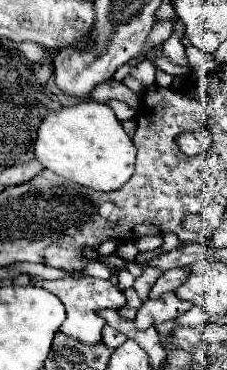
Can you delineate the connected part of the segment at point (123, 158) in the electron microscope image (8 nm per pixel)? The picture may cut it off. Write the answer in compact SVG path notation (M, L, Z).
M93 99L51 111L39 125L33 145L35 159L49 171L95 191L115 191L133 175L135 145L123 131L115 113Z

